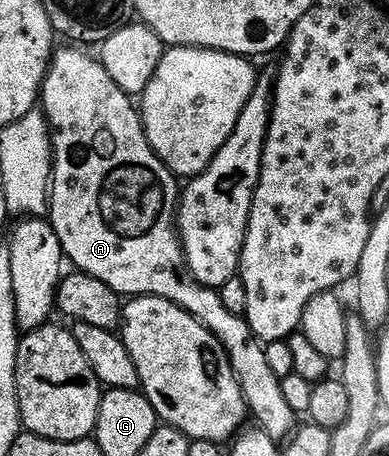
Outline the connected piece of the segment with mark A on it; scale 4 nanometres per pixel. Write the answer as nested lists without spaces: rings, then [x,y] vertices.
[[[74,44],[62,45],[51,53],[46,73],[42,76],[40,109],[50,128],[52,151],[48,221],[60,240],[65,261],[69,265],[71,262],[75,271],[96,276],[96,280],[104,280],[104,284],[108,284],[108,288],[120,296],[160,296],[200,320],[204,328],[213,332],[216,340],[220,340],[226,349],[232,372],[242,389],[249,417],[258,421],[255,422],[257,429],[275,440],[289,438],[296,429],[296,416],[280,392],[281,378],[272,372],[264,357],[263,343],[254,337],[245,317],[228,312],[228,308],[224,308],[221,293],[213,286],[200,284],[188,268],[176,229],[180,182],[148,144],[139,107],[130,103],[133,102],[131,95],[124,93],[120,84],[116,84],[116,80],[104,72],[101,61],[95,55],[93,58],[85,54],[82,51],[85,49]]]

